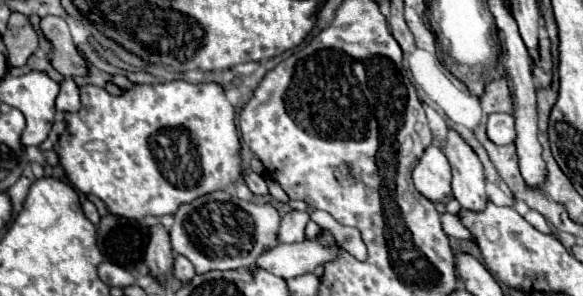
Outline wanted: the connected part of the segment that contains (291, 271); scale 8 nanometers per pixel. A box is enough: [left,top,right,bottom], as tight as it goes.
[256,240,334,280]

